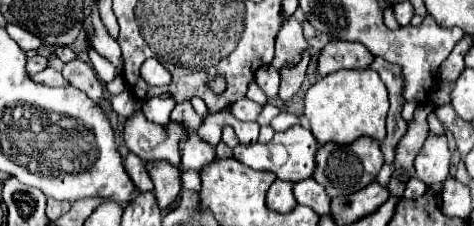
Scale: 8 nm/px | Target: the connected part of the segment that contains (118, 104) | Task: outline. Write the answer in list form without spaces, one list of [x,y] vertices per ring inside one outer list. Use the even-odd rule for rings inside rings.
[[[128,89],[120,95],[114,95],[114,97],[110,95],[108,101],[110,101],[110,107],[122,117],[130,117],[136,109],[140,109],[140,101],[136,97],[132,97],[132,93]]]

